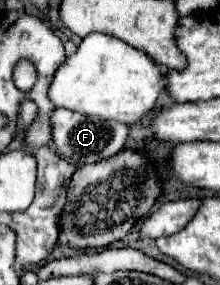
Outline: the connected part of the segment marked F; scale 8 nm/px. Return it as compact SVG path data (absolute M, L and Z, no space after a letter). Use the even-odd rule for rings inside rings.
M58 108L52 114L52 144L56 152L70 162L76 162L80 166L84 164L94 164L104 158L114 156L120 152L126 144L130 128L126 124L120 124L116 120L102 120L96 116L84 116L80 112L72 112L66 108Z

